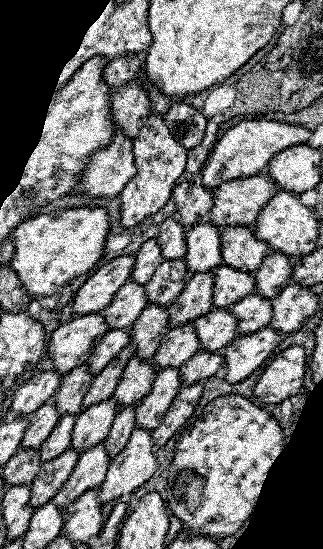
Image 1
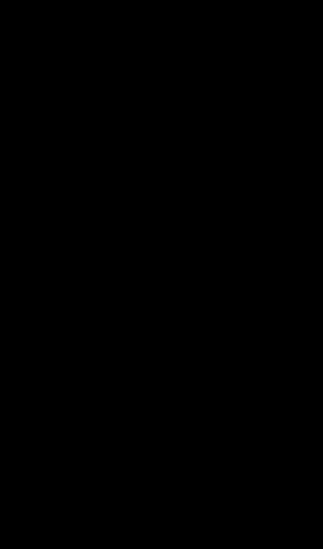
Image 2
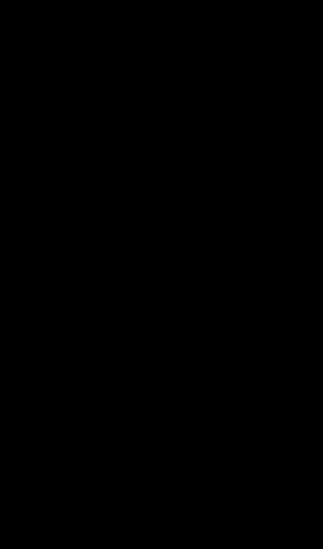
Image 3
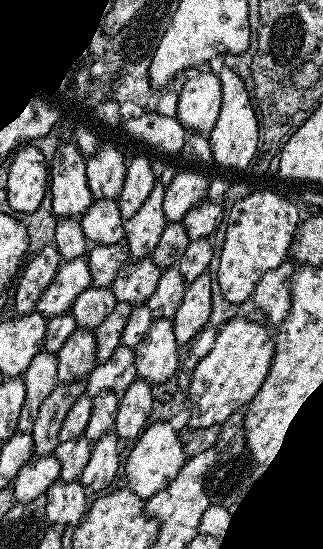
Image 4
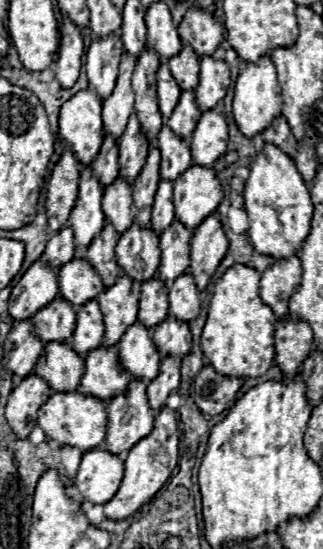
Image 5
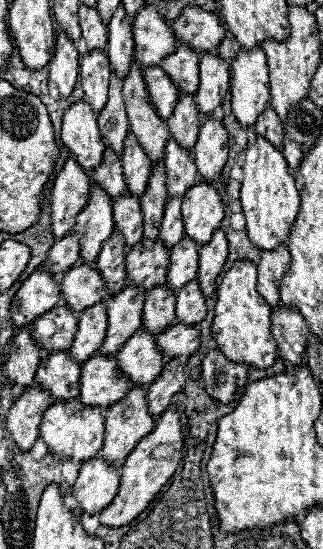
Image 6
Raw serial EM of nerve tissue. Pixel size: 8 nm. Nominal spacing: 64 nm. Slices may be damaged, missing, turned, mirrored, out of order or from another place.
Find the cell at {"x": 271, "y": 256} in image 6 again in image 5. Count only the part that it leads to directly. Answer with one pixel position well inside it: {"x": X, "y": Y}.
{"x": 277, "y": 283}

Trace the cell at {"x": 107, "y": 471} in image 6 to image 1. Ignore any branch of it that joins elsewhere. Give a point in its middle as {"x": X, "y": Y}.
{"x": 297, "y": 168}

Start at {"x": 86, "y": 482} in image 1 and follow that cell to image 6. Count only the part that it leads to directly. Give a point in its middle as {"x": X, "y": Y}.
{"x": 113, "y": 122}

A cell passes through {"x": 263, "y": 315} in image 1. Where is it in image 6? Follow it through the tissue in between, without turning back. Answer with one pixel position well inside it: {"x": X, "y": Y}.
{"x": 59, "y": 337}

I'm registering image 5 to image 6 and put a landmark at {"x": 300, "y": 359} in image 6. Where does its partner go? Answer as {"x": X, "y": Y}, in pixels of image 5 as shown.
{"x": 300, "y": 357}

